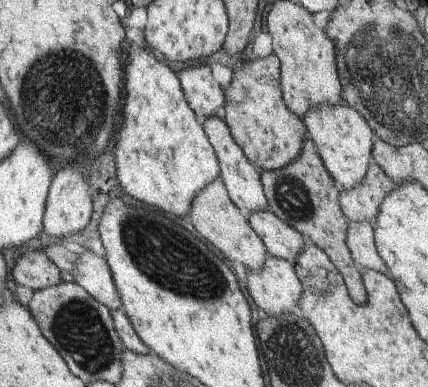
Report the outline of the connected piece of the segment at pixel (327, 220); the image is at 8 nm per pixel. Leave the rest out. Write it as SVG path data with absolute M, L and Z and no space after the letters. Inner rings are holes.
M307 136L304 148L296 161L282 170L263 171L262 178L272 214L282 218L290 226L294 226L298 232L312 239L319 248L322 248L336 266L336 270L339 270L339 274L343 276L343 283L346 284L346 292L351 301L363 305L366 294L363 288L362 273L347 250L348 220L338 208L339 202L336 202L336 198L339 197L335 179L324 165L316 144Z

